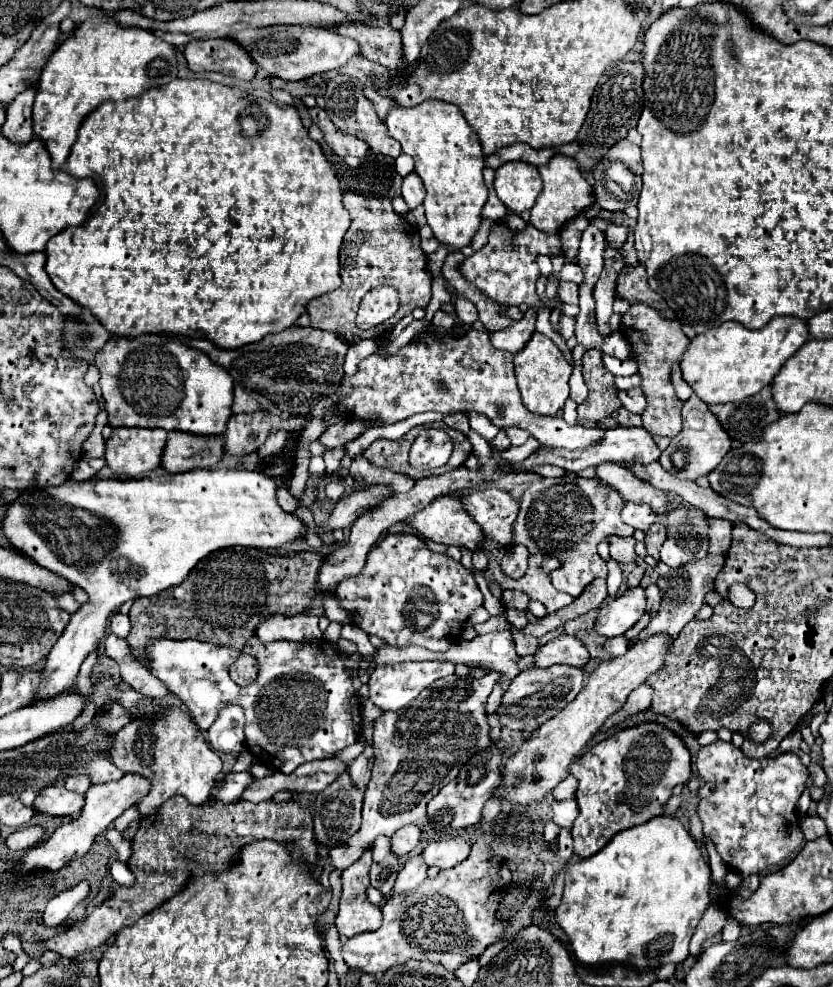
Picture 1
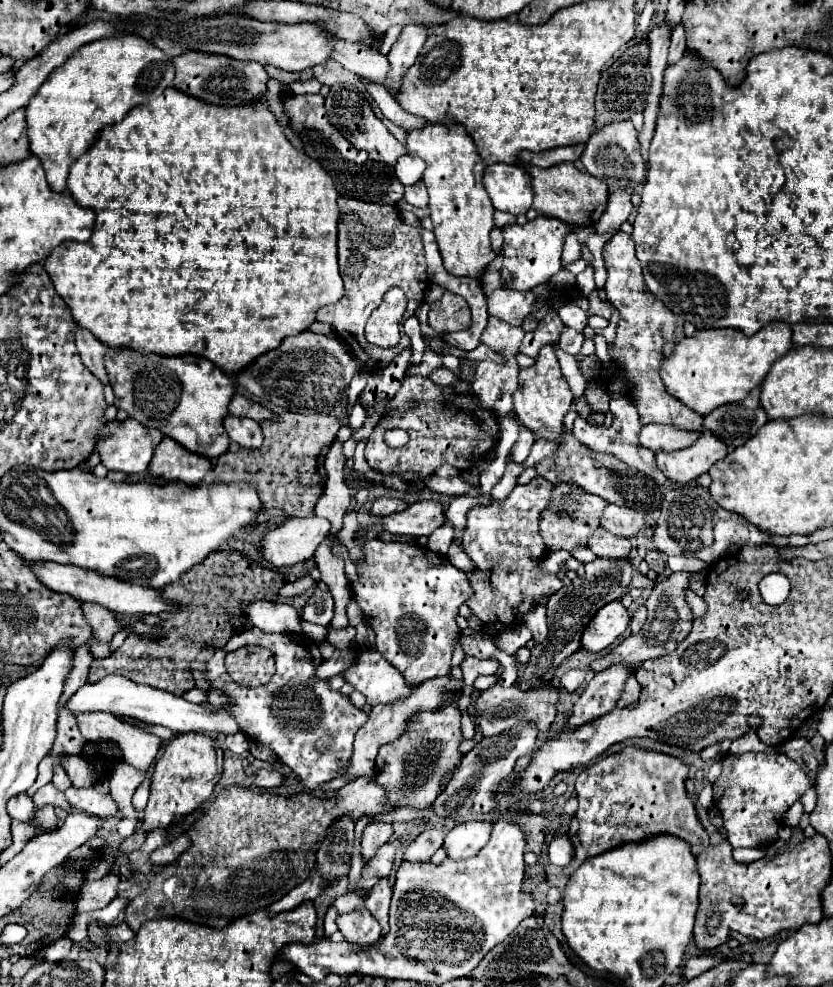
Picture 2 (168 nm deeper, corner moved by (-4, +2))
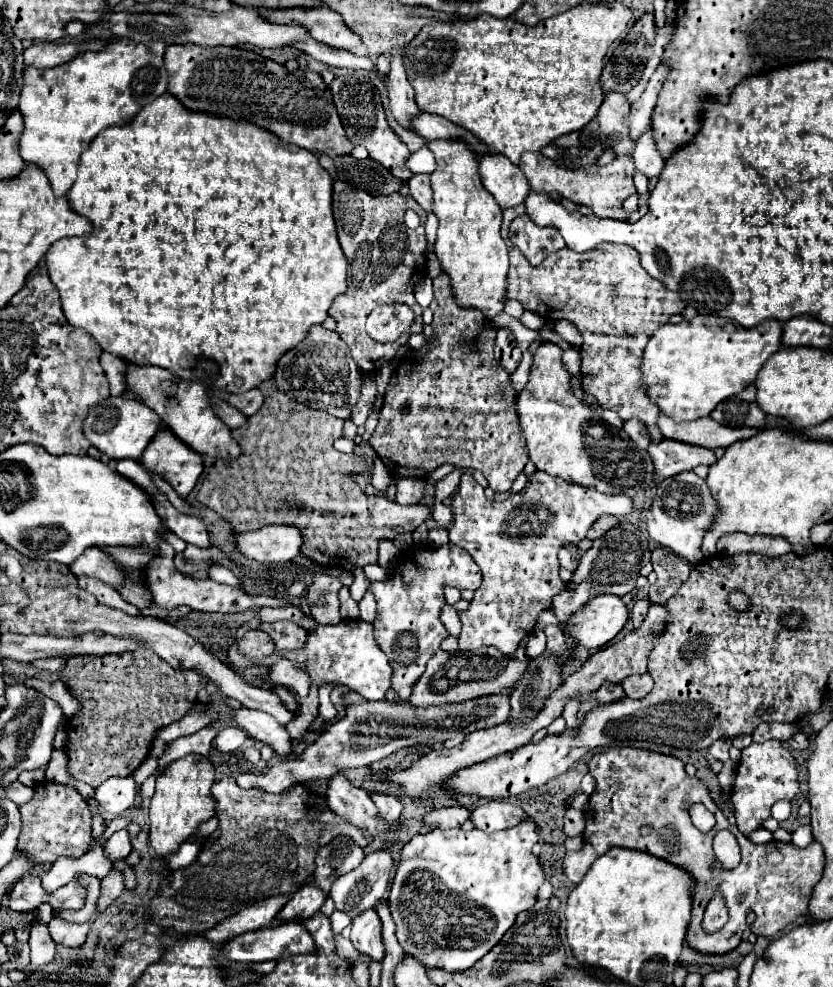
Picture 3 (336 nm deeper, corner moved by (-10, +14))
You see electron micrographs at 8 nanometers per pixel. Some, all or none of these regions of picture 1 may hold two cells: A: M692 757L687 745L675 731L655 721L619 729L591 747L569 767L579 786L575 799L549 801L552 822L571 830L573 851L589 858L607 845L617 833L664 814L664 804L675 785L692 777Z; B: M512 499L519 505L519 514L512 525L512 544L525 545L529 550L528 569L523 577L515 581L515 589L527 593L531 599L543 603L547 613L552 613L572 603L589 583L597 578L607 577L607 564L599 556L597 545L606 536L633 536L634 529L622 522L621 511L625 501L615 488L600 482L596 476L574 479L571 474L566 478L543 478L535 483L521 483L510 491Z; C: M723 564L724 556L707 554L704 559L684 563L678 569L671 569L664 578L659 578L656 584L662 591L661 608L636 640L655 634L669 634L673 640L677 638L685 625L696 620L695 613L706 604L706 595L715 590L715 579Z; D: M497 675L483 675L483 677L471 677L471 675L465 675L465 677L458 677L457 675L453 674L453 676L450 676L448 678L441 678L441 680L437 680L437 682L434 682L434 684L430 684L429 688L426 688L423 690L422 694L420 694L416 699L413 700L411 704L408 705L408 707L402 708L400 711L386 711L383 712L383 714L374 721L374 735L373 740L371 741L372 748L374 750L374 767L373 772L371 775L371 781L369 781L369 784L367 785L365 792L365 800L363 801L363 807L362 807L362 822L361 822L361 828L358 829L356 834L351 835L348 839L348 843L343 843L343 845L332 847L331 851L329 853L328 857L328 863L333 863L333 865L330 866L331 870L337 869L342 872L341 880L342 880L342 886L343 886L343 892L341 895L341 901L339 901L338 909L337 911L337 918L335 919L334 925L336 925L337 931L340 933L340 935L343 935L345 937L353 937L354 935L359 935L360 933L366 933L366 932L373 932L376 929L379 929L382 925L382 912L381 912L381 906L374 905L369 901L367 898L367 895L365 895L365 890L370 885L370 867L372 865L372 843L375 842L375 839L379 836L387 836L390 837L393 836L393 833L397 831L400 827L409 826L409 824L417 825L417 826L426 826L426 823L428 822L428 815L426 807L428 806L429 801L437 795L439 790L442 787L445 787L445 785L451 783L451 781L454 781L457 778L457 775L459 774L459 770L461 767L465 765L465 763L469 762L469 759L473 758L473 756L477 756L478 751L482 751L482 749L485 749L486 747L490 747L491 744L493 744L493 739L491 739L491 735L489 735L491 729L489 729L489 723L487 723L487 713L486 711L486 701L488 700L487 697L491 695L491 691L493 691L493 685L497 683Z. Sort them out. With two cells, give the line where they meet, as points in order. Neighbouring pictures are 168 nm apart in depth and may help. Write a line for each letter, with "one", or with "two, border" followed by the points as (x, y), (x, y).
A: two, border (575, 798), (578, 810), (570, 828)
B: two, border (531, 555), (553, 555), (560, 565), (548, 573), (548, 579), (555, 588), (574, 597)
C: one
D: two, border (370, 849), (367, 848), (342, 872)

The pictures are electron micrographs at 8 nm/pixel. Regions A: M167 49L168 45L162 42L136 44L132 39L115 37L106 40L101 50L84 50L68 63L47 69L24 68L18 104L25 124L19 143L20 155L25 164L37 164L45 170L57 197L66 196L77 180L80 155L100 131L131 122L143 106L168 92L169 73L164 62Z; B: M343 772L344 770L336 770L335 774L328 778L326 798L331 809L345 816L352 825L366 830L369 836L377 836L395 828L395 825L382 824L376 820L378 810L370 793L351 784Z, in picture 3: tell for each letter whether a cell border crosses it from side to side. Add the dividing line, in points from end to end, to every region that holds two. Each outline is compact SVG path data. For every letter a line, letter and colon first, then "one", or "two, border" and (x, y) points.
A: one
B: one

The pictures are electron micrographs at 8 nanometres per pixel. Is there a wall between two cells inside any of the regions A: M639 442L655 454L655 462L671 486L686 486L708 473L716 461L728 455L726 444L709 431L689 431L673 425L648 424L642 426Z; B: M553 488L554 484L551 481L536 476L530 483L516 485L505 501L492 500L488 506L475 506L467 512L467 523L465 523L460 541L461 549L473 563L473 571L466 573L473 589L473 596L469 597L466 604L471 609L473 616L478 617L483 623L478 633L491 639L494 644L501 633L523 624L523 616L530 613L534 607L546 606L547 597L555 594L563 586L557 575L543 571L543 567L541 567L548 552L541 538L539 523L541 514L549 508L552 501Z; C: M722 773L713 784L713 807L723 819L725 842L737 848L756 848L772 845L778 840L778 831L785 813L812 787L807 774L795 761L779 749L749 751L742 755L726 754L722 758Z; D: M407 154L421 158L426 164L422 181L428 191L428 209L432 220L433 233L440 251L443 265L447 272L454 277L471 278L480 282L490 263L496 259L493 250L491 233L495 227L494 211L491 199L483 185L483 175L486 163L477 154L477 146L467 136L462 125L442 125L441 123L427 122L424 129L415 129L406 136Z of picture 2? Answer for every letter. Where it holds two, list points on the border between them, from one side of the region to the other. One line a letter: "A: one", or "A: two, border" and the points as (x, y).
A: two, border (701, 431), (699, 438), (687, 447), (671, 451), (659, 451), (656, 454)
B: one
C: one
D: one

